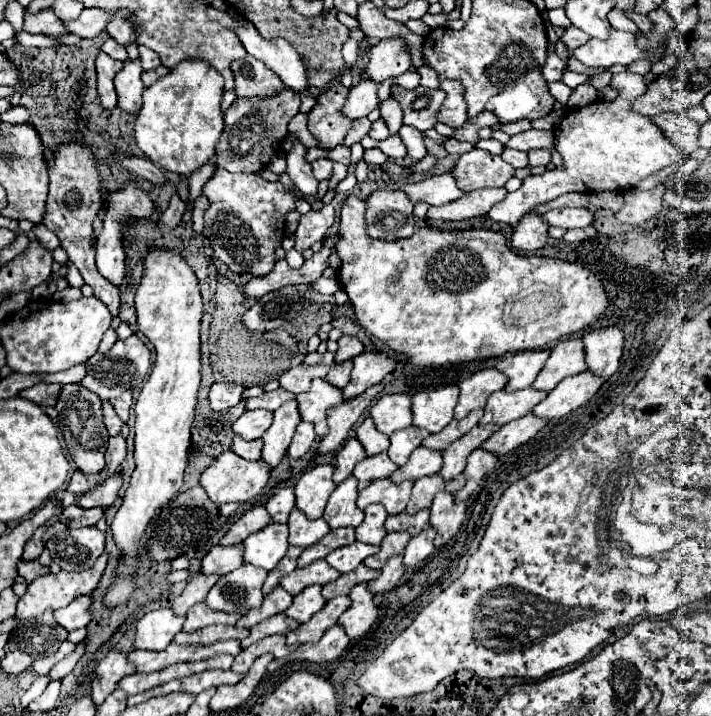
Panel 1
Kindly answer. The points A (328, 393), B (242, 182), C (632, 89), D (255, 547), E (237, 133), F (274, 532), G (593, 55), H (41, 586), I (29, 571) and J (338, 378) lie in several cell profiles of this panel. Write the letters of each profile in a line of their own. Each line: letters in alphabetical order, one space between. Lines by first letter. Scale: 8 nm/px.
A
B
C
D F
E
G
H
I
J

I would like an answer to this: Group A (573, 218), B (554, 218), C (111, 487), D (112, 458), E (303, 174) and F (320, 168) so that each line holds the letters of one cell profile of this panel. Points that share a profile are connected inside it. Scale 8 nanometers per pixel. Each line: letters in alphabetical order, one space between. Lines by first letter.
A B
C
D
E
F

